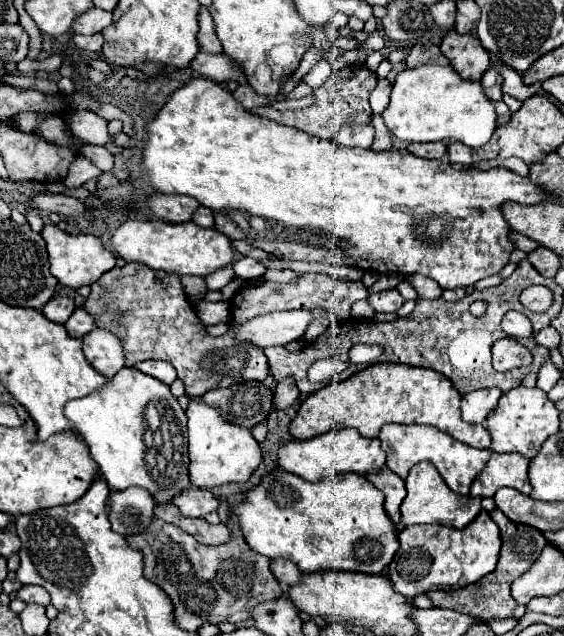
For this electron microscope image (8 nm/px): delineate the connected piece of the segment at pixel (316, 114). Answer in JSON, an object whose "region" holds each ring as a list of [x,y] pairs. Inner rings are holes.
{"region":[[[353,64],[353,66],[341,68],[323,86],[313,90],[315,100],[307,108],[279,112],[279,110],[273,110],[271,106],[263,106],[263,108],[253,108],[251,112],[261,116],[261,118],[273,120],[277,124],[293,126],[293,128],[303,130],[311,136],[331,140],[343,128],[343,124],[369,124],[369,120],[371,120],[369,94],[375,90],[375,86],[377,86],[377,74],[373,70],[369,70],[367,66],[363,66],[363,64]]]}

